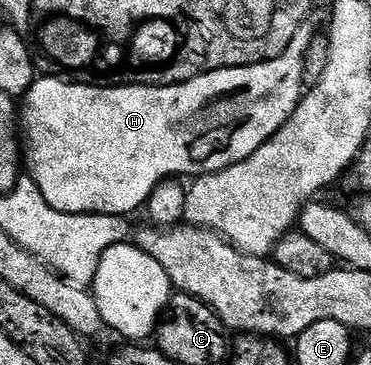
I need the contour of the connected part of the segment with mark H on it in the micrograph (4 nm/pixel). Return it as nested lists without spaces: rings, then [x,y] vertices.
[[[307,23],[298,29],[298,36],[285,42],[286,50],[279,57],[264,59],[255,65],[241,65],[231,69],[217,69],[211,73],[200,75],[191,81],[179,85],[112,85],[102,83],[79,83],[77,80],[61,81],[58,77],[39,76],[34,86],[26,92],[20,101],[20,133],[24,138],[24,169],[28,177],[36,183],[40,194],[44,195],[51,207],[65,213],[113,213],[115,215],[131,215],[143,208],[154,188],[162,181],[171,179],[193,179],[203,177],[206,173],[224,171],[244,159],[248,159],[263,143],[296,111],[304,96],[304,63],[306,52],[316,36],[313,24]]]

